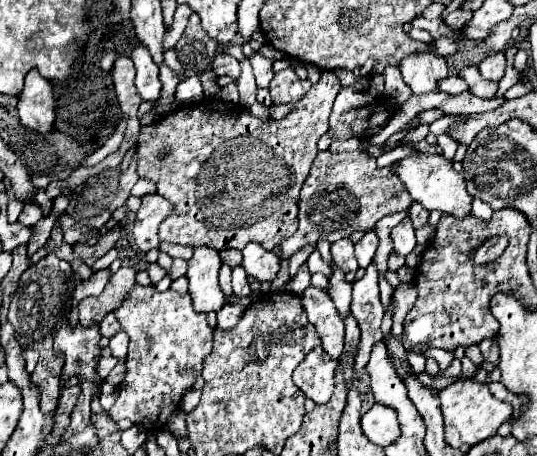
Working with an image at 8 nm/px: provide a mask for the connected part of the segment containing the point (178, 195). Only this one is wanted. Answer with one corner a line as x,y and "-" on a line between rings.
323,71
321,73
321,79
319,83
315,83
309,93
297,101
291,109
291,113
283,119
265,119
265,121
259,121
255,119
247,107
241,107
241,105
231,105
231,103
225,103
221,99
203,99
199,101
199,105
189,105
189,107
181,107
181,109
175,109
171,111
167,117
159,117
153,125
145,125
139,133
139,143
137,143
137,173
141,179
149,179
157,185
157,193
163,195
167,201
171,201
175,205
173,213
167,215
165,221
161,221
159,225
159,239
161,241
167,241
167,243
179,243
179,245
211,245
213,249
221,251
221,249
229,249
229,247
235,247
235,249
243,249
243,245
247,245
247,241
257,241
261,243
267,251
271,251
273,247
277,247
283,239
291,237
297,229
297,201
299,201
299,185
305,181
309,169
311,169
311,163
317,155
317,139
327,133
327,125
329,125
329,113
331,113
331,107
333,107
333,101
339,93
339,79
333,71

